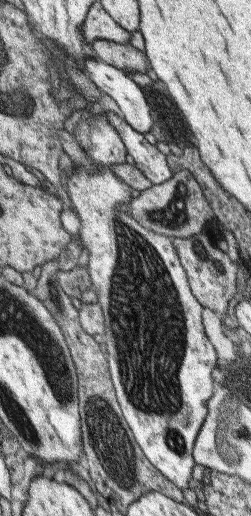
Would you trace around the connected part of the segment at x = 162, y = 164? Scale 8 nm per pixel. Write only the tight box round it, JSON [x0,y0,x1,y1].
[106,112,172,184]

